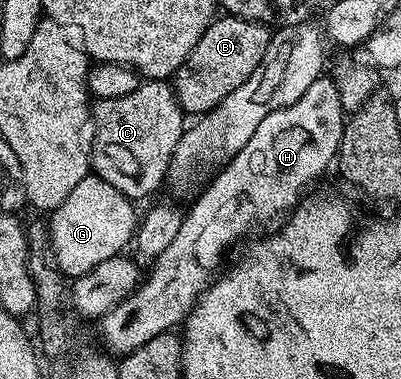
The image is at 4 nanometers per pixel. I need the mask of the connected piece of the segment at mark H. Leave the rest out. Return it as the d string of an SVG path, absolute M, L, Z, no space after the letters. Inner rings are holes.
M329 75L317 77L315 83L303 91L303 96L291 103L291 107L271 111L271 115L267 115L267 119L255 127L255 135L251 135L240 151L216 170L217 178L198 195L197 202L190 209L184 210L175 240L163 251L163 255L152 262L153 271L149 278L146 276L129 297L100 317L101 341L110 349L106 350L123 358L155 335L176 330L196 307L201 294L209 288L215 274L222 268L221 256L240 237L247 236L257 224L269 225L272 221L280 222L288 218L306 196L305 188L315 184L324 175L325 168L334 164L337 150L341 147L346 120L341 96L337 94L337 83Z

